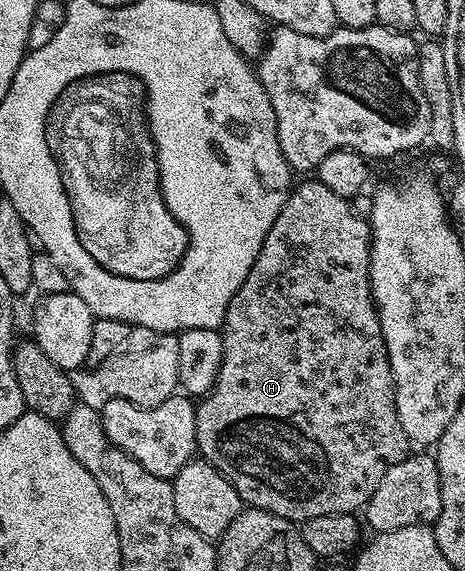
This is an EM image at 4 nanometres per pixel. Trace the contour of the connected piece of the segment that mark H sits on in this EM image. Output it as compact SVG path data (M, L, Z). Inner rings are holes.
M317 181L302 183L299 187L297 184L290 194L287 195L286 203L280 209L276 221L272 221L272 229L268 229L268 237L264 237L264 245L252 265L252 269L248 269L248 277L244 277L244 285L240 285L240 289L236 289L236 297L232 297L232 301L228 301L228 309L224 313L224 321L220 328L222 336L222 364L212 389L207 395L201 396L200 402L196 407L197 454L205 459L207 463L211 463L224 477L228 477L228 481L234 486L236 493L242 498L246 507L259 507L268 513L276 513L276 517L289 519L295 525L301 525L312 517L324 517L328 513L361 512L365 508L367 501L372 497L372 493L376 493L376 485L380 485L380 480L384 477L384 473L388 473L388 469L392 469L392 465L396 465L408 458L412 451L410 438L404 433L404 429L400 425L400 417L396 413L396 393L394 392L392 369L388 361L388 349L384 345L384 337L380 329L378 311L374 307L374 299L370 296L370 225L363 216L361 219L350 207L353 207L351 200L332 193L332 189L328 189L328 185Z

